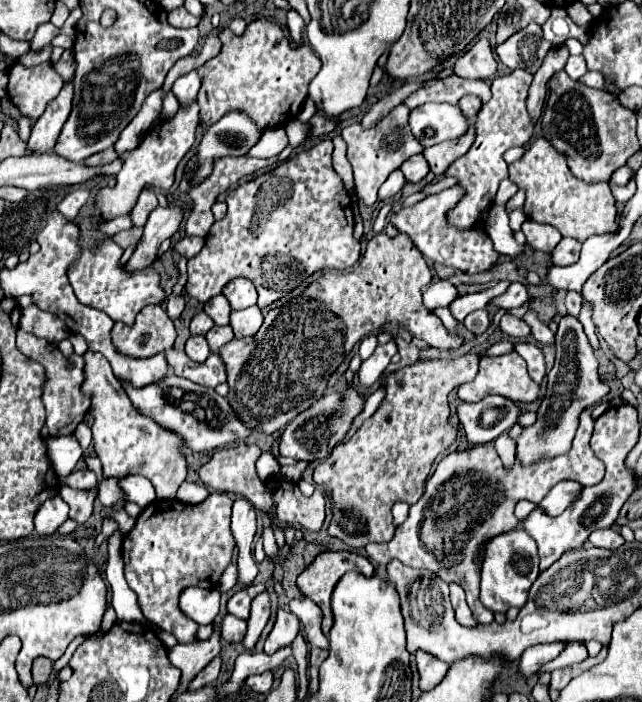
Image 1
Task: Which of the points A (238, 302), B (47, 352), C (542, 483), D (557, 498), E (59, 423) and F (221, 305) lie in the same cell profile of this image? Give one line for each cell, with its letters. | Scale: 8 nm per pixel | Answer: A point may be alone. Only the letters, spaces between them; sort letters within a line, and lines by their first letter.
A
B E
C
D
F

